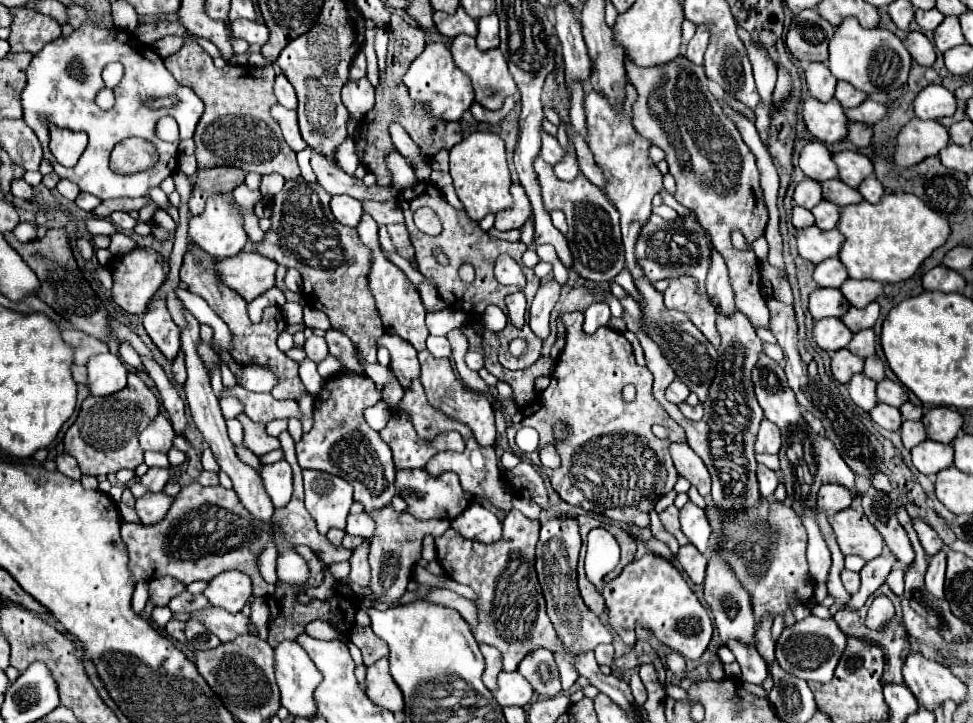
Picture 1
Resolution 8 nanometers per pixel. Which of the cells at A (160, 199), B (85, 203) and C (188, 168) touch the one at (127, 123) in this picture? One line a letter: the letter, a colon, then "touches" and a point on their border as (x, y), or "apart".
A: touches (149, 188)
B: touches (91, 194)
C: touches (177, 162)

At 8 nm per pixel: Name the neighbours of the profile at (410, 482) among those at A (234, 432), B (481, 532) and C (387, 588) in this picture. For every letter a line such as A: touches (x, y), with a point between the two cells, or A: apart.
A: apart
B: touches (462, 511)
C: touches (426, 519)

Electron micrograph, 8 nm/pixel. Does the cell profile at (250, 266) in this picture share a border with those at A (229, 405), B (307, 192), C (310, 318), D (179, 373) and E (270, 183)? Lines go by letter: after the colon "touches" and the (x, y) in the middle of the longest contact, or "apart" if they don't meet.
A: apart
B: touches (267, 257)
C: apart
D: apart
E: apart

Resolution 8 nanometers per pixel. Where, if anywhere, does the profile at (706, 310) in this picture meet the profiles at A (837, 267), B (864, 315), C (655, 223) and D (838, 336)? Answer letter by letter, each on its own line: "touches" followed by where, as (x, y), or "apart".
A: apart
B: apart
C: touches (692, 278)
D: apart

